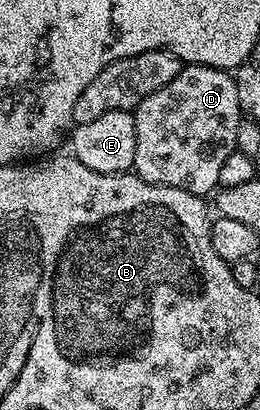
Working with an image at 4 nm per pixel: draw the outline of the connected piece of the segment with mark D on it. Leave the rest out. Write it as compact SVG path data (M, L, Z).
M183 64L182 70L160 91L152 91L133 109L136 123L136 159L133 172L153 185L176 187L205 198L219 188L220 167L236 152L236 127L244 119L237 80L227 70Z

